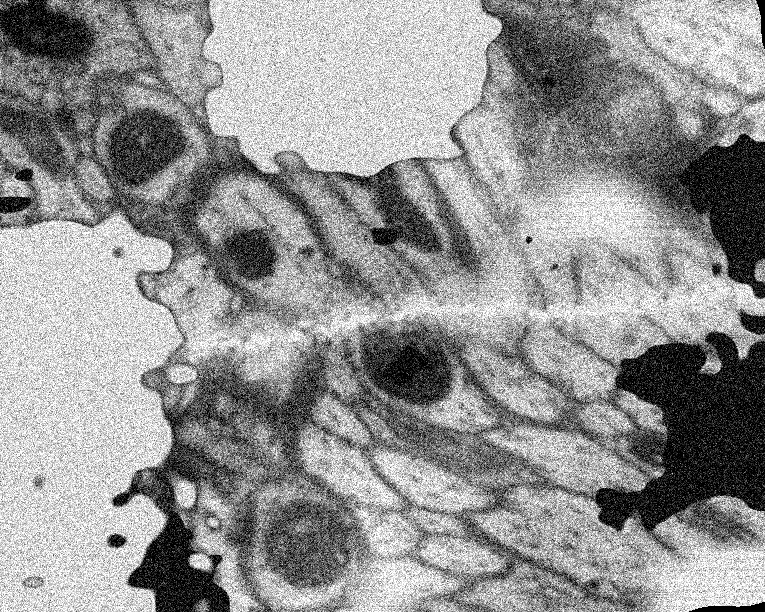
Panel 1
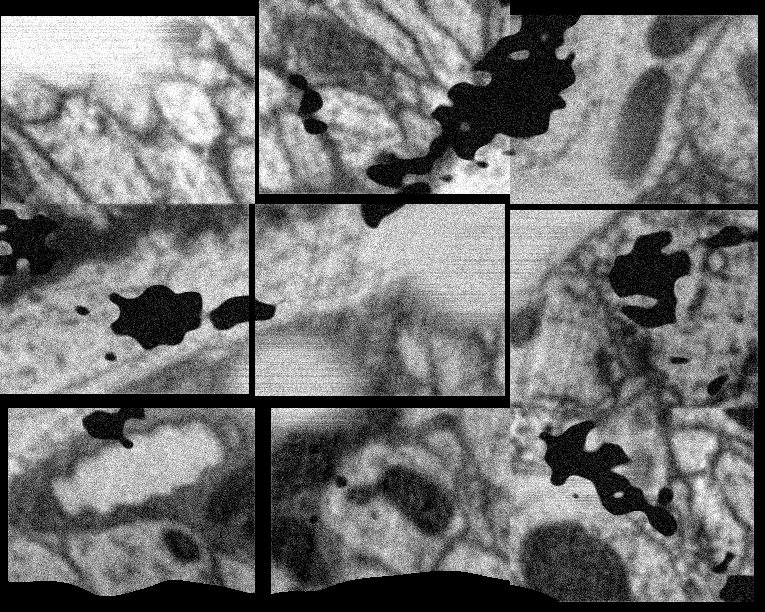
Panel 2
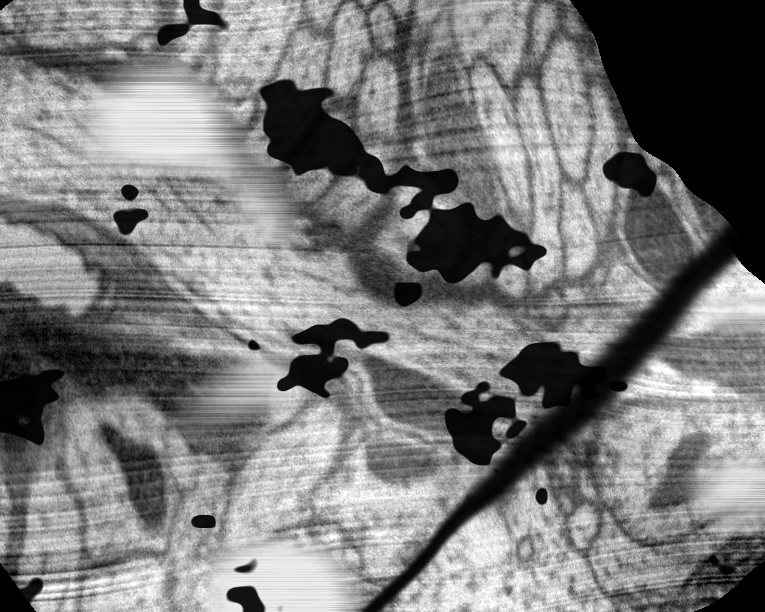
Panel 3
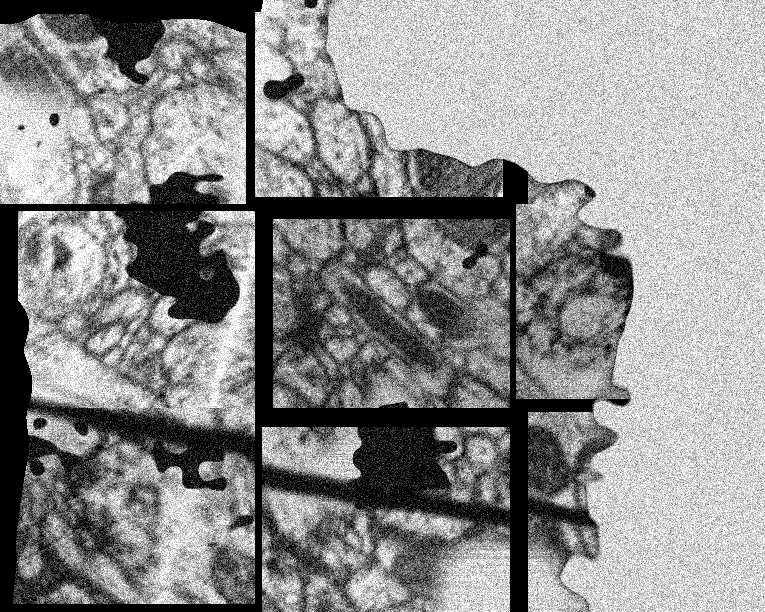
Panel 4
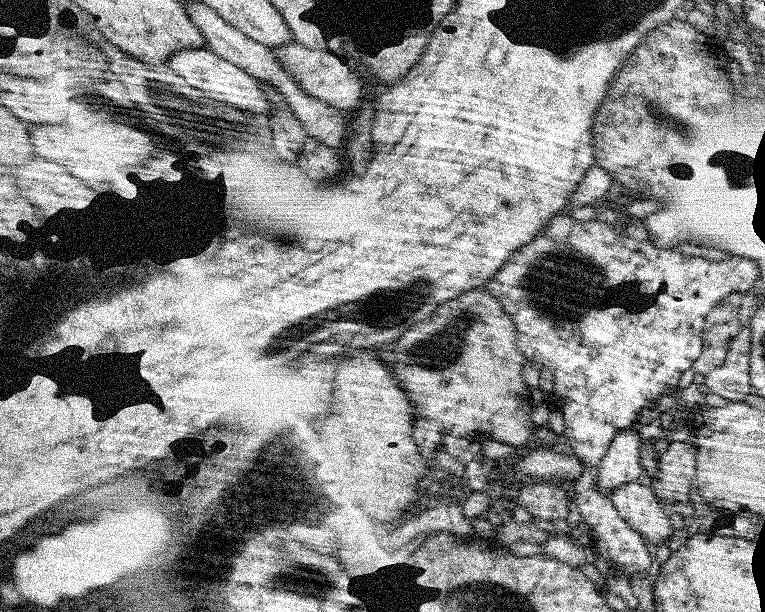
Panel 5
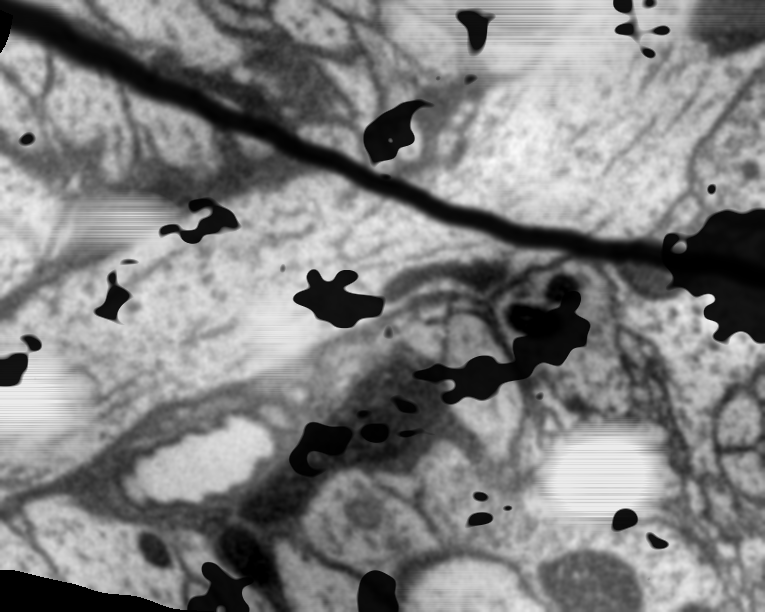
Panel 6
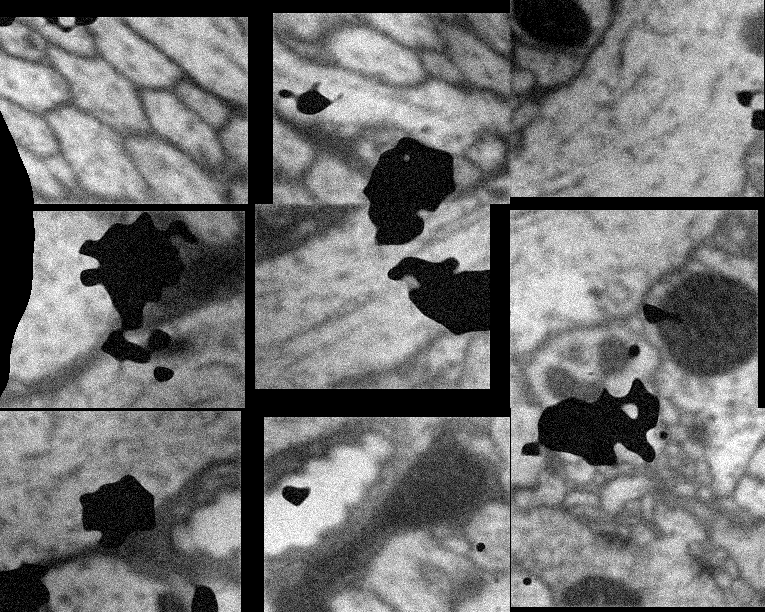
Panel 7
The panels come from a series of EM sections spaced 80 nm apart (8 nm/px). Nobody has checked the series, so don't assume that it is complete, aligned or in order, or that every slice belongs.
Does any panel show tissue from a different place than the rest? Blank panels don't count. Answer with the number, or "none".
4

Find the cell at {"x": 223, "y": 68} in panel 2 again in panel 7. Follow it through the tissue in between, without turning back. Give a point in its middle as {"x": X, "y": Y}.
{"x": 211, "y": 109}

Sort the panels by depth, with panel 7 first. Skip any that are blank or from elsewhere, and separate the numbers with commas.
7, 6, 5, 3, 2, 1

